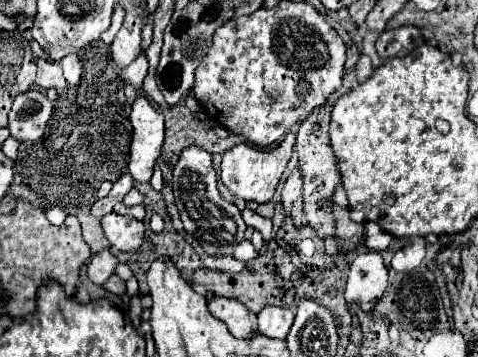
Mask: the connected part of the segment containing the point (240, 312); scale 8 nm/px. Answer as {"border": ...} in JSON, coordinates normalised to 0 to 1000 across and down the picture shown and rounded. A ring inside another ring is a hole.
{"border":[[[446,832],[437,838],[437,877],[467,899],[475,922],[492,944],[525,944],[529,910],[521,899],[521,871],[500,838],[479,838],[479,832]]]}

